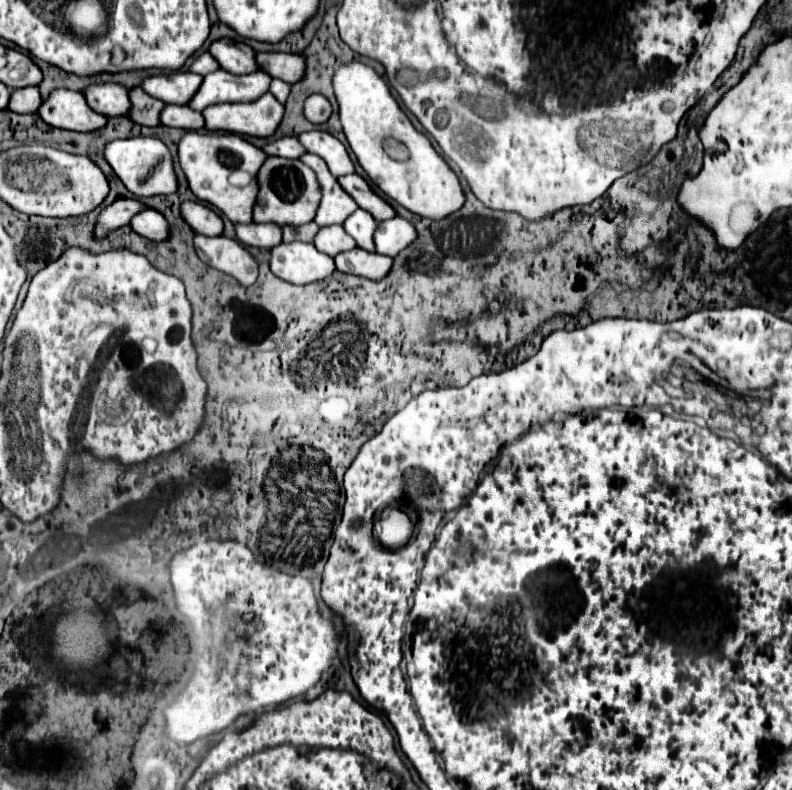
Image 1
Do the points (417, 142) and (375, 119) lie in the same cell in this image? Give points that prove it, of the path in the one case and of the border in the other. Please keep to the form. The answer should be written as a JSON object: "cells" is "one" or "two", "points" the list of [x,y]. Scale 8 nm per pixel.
{"cells":"one","points":[[396,123]]}

